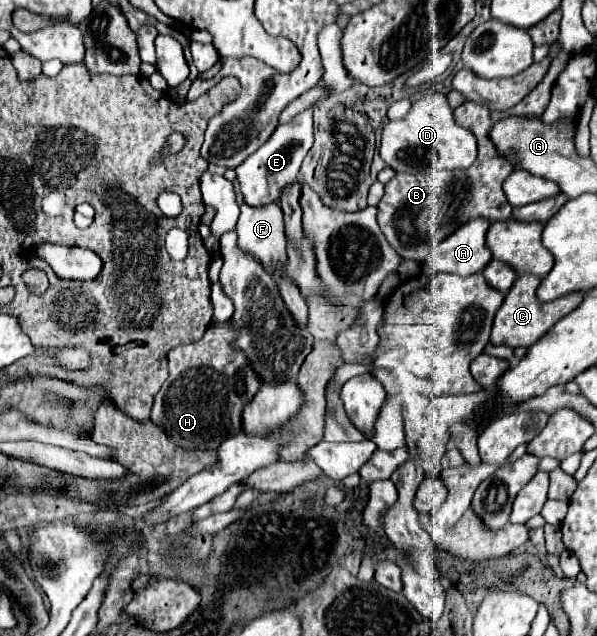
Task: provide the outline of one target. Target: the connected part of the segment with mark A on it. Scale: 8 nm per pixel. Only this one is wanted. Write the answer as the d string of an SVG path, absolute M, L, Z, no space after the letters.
M475 218L445 238L437 248L435 268L459 276L481 272L491 260L491 252L485 248L485 232L489 224L491 222L485 218Z

